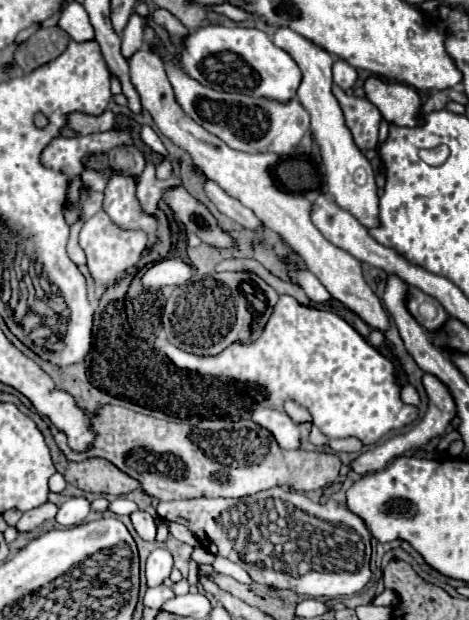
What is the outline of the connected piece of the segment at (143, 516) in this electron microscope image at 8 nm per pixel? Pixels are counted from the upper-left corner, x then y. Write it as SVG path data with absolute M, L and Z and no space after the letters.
M134 511L130 515L130 519L132 519L132 525L134 525L136 533L144 541L154 541L154 537L156 537L156 523L154 523L154 519L152 519L150 513L146 513L146 511Z

